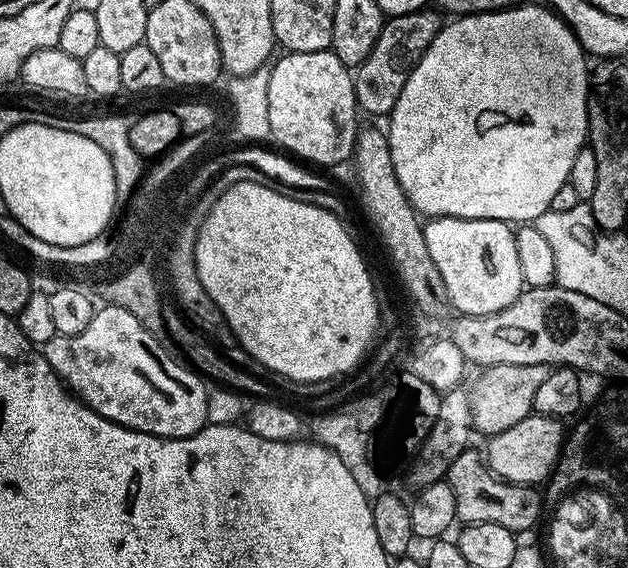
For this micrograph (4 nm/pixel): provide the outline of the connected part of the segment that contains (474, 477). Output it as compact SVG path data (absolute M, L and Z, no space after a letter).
M469 447L458 455L450 467L446 479L454 487L457 518L464 525L478 523L498 523L498 527L506 527L512 533L520 533L531 529L540 517L540 497L535 488L527 485L515 485L496 476L488 468L488 462Z

